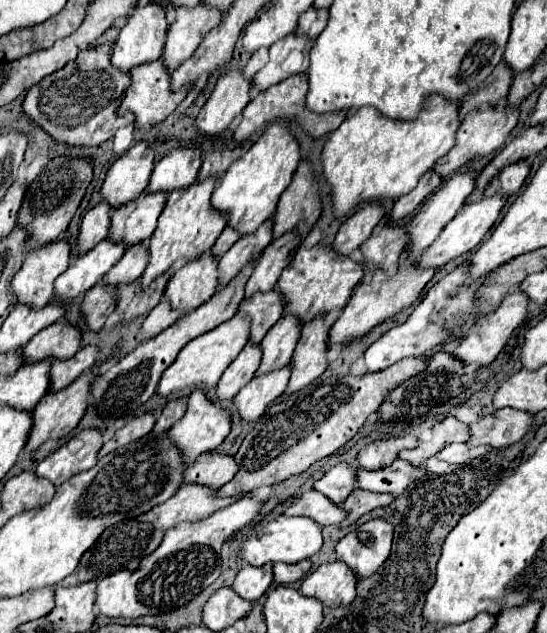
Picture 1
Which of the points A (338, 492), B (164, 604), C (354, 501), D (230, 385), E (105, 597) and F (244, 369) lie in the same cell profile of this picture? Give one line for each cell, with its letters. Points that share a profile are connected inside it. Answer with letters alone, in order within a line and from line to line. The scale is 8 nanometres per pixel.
A
B E
C
D F

